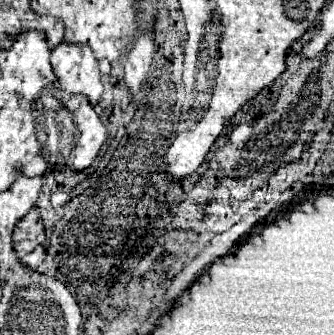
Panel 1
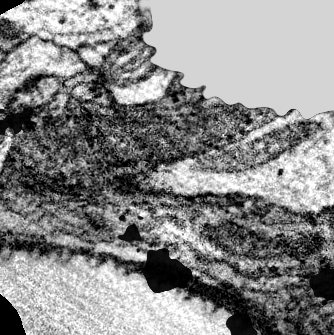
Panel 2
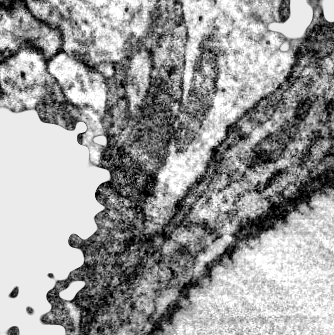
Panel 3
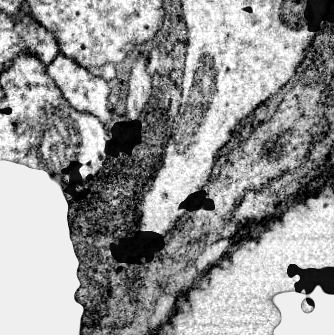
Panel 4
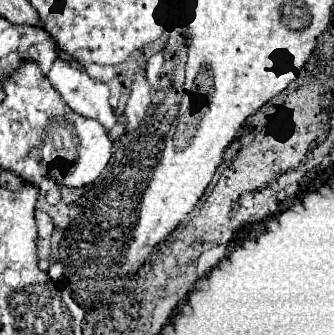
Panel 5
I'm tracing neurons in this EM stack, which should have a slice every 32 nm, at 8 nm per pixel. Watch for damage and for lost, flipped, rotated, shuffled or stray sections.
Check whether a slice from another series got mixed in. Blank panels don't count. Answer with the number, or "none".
none

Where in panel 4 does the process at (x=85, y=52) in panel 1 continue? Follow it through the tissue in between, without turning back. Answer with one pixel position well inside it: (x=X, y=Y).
(x=85, y=92)

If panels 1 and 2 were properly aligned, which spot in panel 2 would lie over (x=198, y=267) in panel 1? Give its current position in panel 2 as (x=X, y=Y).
(x=101, y=248)

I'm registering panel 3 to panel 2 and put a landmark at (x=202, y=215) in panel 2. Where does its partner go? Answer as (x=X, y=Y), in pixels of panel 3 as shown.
(x=226, y=165)

